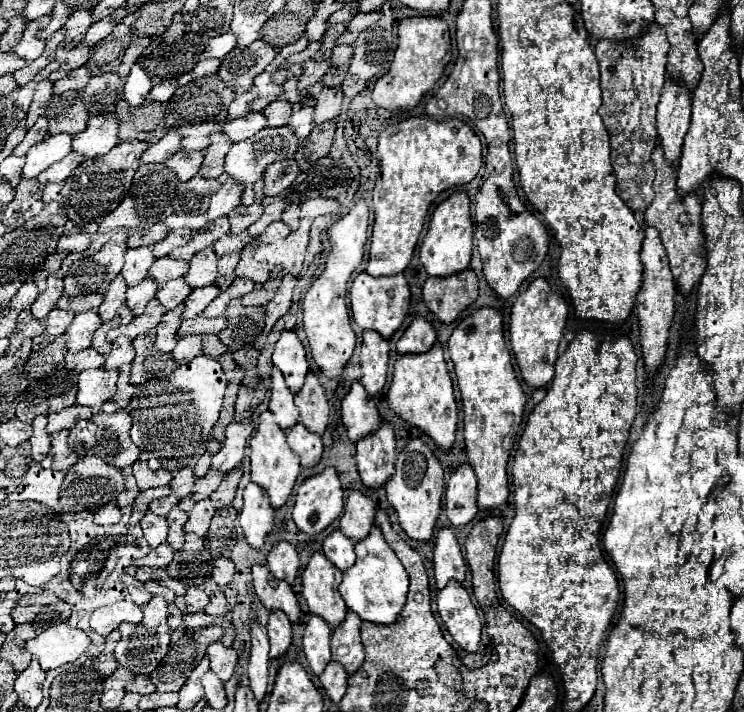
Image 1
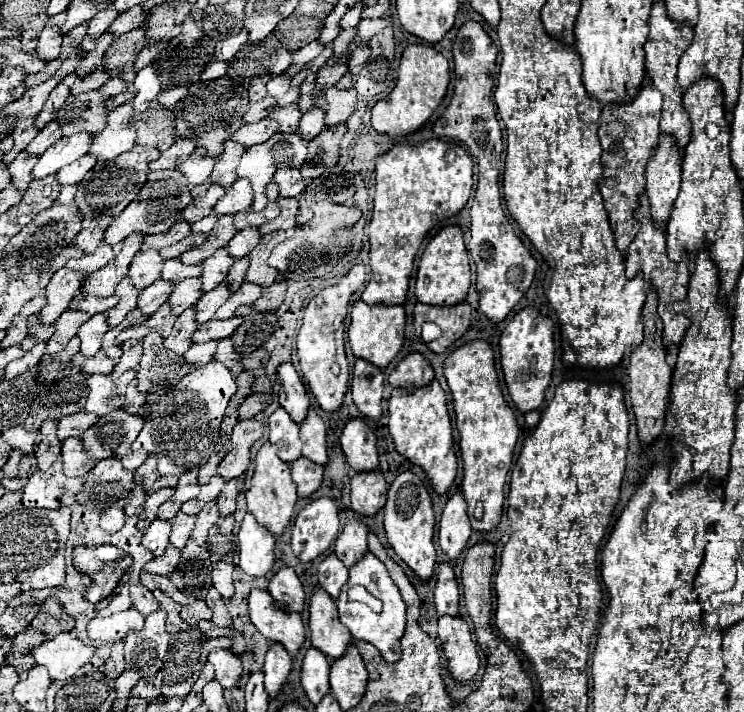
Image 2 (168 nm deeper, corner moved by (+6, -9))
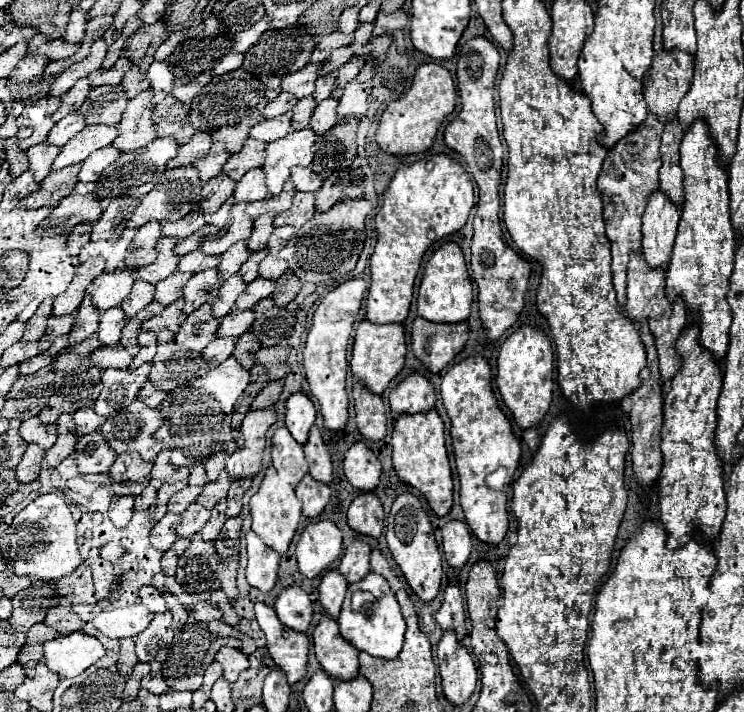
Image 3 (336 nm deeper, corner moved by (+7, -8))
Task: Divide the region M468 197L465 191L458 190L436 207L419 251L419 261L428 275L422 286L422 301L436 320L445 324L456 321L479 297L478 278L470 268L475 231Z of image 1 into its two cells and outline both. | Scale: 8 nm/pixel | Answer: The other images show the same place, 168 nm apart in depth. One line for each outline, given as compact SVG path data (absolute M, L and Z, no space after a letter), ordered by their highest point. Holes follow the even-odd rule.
M458 190L440 203L433 212L430 228L428 228L419 251L419 261L427 275L432 278L448 278L449 275L461 273L470 268L475 231L470 208L471 201L468 197L465 191Z
M469 268L448 278L428 276L422 286L421 296L437 321L451 324L479 297L477 275Z

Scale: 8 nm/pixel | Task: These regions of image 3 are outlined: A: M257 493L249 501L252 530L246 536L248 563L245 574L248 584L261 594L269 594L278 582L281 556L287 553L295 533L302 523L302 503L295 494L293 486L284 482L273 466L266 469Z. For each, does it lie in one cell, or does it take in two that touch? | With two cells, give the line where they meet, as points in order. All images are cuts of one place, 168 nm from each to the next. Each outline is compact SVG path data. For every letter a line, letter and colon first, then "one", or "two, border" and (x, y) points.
A: two, border (251, 530), (265, 544), (280, 556)

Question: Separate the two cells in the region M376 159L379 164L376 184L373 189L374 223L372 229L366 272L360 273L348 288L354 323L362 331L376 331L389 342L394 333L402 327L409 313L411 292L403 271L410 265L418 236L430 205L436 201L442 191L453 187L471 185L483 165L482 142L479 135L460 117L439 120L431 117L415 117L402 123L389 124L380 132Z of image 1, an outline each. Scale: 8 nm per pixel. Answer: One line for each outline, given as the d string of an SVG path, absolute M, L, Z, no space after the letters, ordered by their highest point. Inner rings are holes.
M415 117L402 123L389 124L380 132L376 159L379 164L376 184L373 189L374 223L372 229L366 273L371 277L387 277L403 274L414 256L418 236L430 205L442 191L453 187L471 185L483 165L482 142L479 135L460 117L439 120L431 117Z
M363 272L356 277L348 288L350 305L354 323L362 331L376 331L389 342L394 333L402 327L406 315L409 313L411 292L404 274L387 277L371 277Z

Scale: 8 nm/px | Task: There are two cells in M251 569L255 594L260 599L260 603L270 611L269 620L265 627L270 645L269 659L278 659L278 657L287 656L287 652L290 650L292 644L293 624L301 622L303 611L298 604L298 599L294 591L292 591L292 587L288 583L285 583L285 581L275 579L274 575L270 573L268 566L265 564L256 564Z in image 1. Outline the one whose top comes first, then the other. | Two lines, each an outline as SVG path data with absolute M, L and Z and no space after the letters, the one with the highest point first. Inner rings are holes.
M256 564L251 569L253 588L260 603L270 612L285 613L291 624L301 622L303 611L292 587L285 581L275 579L265 564Z
M272 611L269 615L265 627L270 645L269 659L278 659L278 657L287 656L287 652L290 650L293 624L281 611Z

